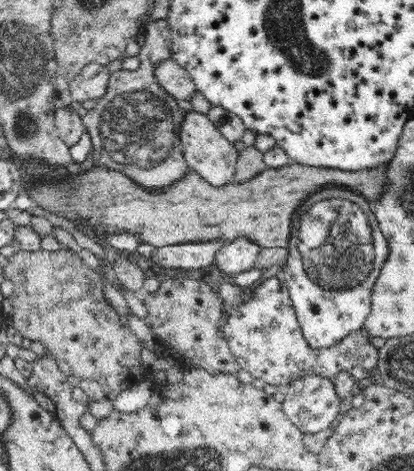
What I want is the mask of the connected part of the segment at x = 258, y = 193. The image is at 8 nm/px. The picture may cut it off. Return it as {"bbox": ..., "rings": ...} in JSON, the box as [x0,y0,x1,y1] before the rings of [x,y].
{"bbox":[27,161,390,248],"rings":[[[389,161],[377,164],[375,168],[351,171],[305,166],[291,162],[291,164],[278,169],[265,169],[244,183],[231,182],[220,187],[211,186],[197,173],[192,173],[179,179],[177,184],[167,188],[167,192],[163,192],[163,194],[161,192],[149,193],[147,189],[133,184],[133,180],[129,180],[119,171],[93,167],[82,175],[73,178],[69,175],[67,178],[61,178],[59,183],[36,184],[27,193],[41,208],[47,208],[59,216],[64,216],[75,225],[89,222],[89,226],[93,226],[101,235],[127,231],[151,246],[162,247],[187,242],[207,242],[207,240],[215,240],[215,238],[222,238],[229,242],[239,236],[244,236],[262,248],[285,248],[288,246],[291,236],[292,218],[305,199],[327,187],[343,187],[349,191],[357,192],[357,194],[361,192],[367,198],[367,202],[376,203],[382,197],[385,186],[390,183],[387,178],[388,166]]]}

